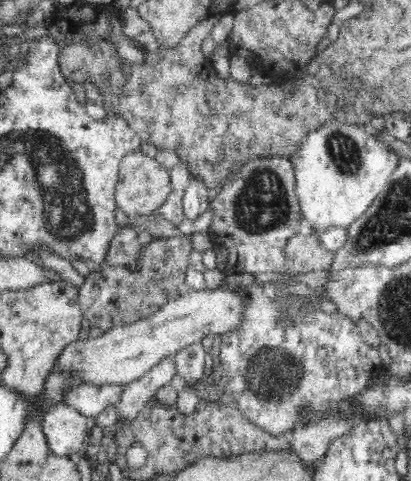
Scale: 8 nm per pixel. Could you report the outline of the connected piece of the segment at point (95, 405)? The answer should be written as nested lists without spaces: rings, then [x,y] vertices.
[[[84,383],[72,392],[68,392],[64,403],[75,408],[80,414],[93,419],[102,414],[108,406],[118,406],[126,387],[127,385],[122,384],[97,386]]]

